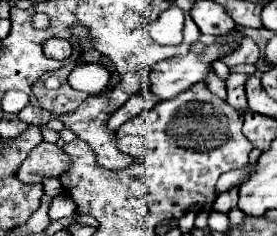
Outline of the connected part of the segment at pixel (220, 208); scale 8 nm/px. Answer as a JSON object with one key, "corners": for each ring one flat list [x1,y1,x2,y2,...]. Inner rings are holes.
{"corners":[[232,188,230,192,224,192,216,198,216,202,212,204,212,210,214,212,222,212,222,214,228,214,230,208,234,208,238,202,238,188]]}

